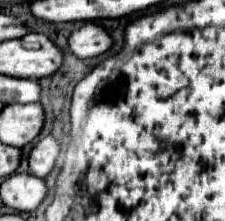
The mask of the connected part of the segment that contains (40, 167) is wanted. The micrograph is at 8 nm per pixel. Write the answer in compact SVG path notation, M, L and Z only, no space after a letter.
M54 137L38 139L32 145L32 149L30 149L28 157L26 157L30 173L36 175L36 177L46 177L52 171L52 167L54 167L58 149L60 149L60 145L58 145L58 141Z

